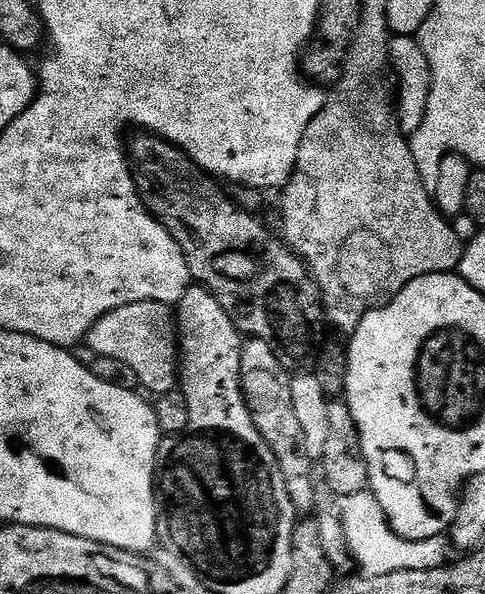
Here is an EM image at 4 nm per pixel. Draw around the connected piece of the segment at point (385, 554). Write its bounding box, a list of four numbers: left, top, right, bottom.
[336,493,447,577]

